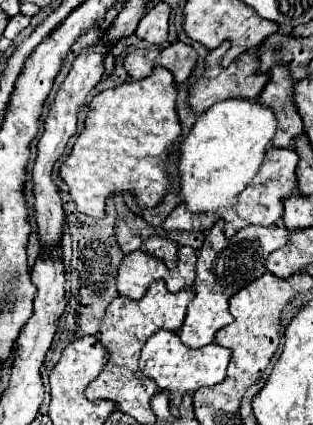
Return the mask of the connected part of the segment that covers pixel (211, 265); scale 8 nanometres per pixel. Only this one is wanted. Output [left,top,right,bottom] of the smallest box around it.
[178,221,288,349]

